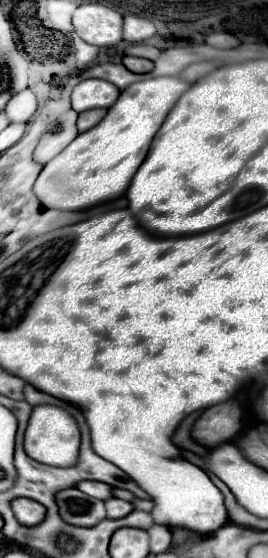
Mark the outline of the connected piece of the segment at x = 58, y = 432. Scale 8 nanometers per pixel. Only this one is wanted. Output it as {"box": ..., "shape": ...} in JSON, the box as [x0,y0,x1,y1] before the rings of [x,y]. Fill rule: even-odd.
{"box":[25,405,79,467],"shape":[[[37,405],[31,413],[27,431],[25,431],[25,453],[45,465],[53,467],[71,467],[79,457],[79,427],[77,421],[61,407],[53,405]]]}

